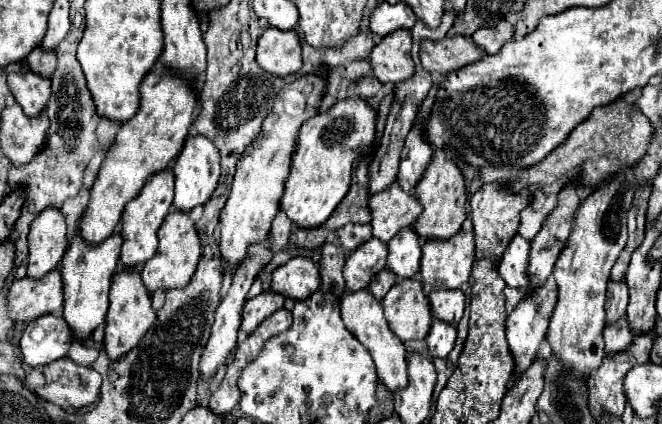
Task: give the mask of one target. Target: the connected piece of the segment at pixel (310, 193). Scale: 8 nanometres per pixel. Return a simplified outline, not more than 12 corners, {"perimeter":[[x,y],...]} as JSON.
{"perimeter":[[338,100],[304,122],[280,210],[324,224],[372,150],[376,110]]}

